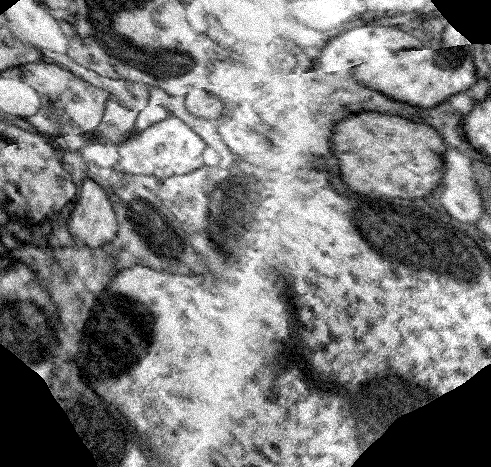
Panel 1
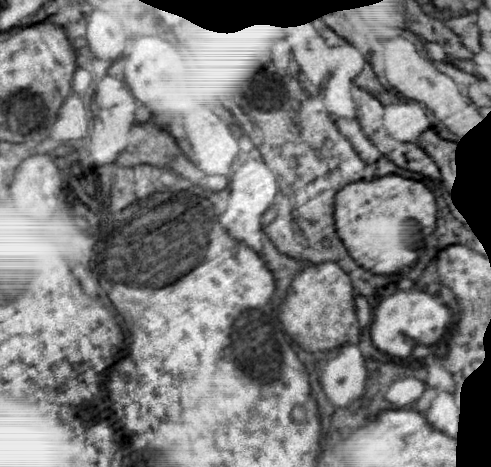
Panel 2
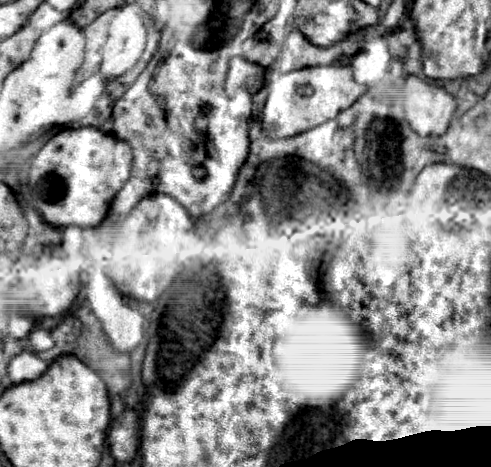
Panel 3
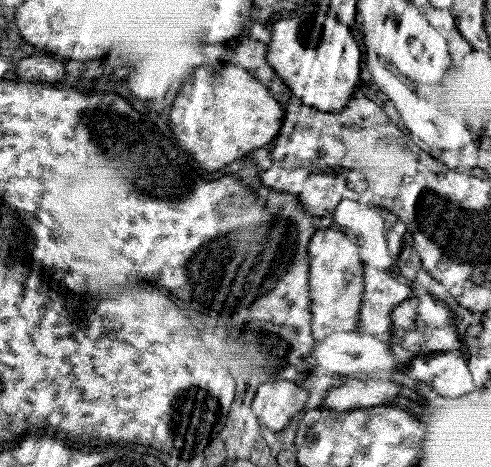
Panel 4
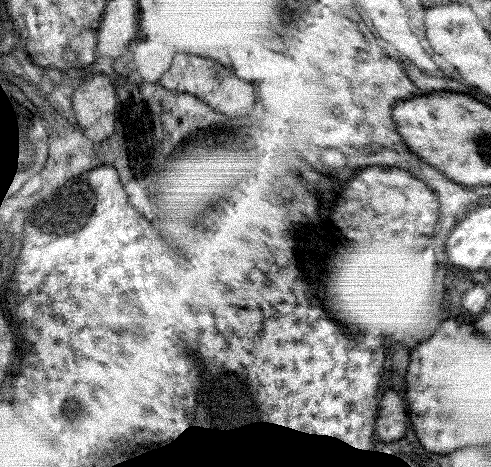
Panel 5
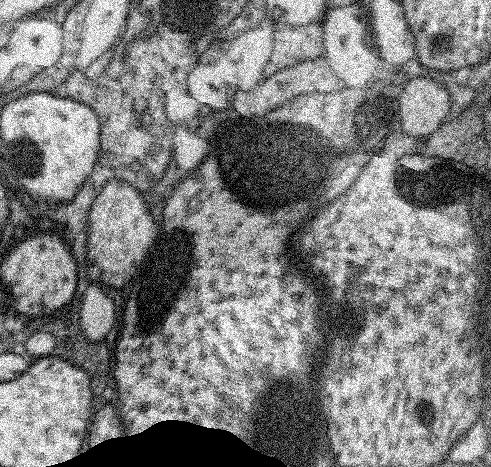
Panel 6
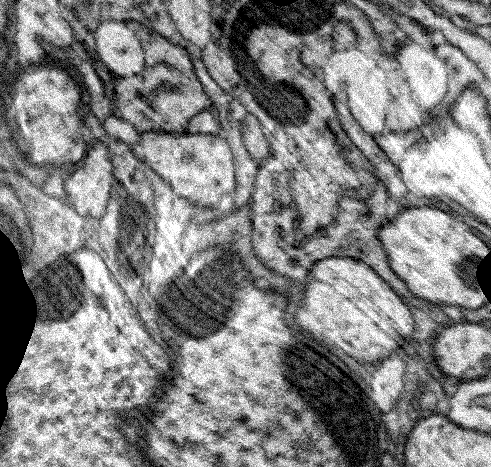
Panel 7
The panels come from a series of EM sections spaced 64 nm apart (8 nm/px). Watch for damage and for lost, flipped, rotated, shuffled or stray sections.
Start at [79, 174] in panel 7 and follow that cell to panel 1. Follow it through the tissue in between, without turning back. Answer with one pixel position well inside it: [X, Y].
[93, 220]

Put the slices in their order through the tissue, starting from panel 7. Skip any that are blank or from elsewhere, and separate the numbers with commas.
7, 1, 3, 4, 5, 6, 2

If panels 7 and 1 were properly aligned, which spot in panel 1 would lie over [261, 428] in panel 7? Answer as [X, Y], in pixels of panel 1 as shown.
[378, 304]

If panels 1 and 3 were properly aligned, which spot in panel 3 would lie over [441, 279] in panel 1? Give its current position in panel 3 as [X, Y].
[195, 382]

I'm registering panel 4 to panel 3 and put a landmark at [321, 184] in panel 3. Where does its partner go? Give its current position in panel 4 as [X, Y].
[247, 283]

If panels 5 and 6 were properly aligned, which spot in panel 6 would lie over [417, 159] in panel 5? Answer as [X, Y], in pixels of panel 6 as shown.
[95, 170]

